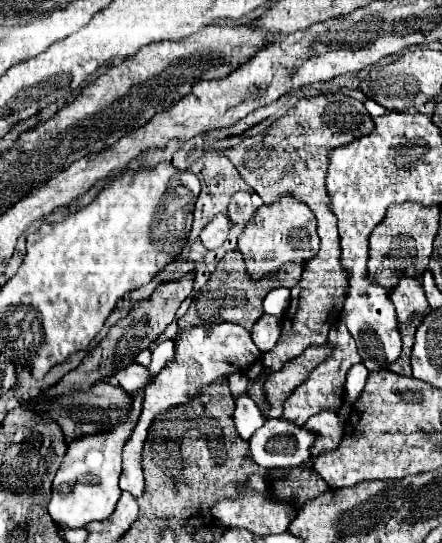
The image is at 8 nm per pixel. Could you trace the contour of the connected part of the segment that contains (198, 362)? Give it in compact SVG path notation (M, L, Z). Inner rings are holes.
M220 322L216 326L204 328L204 326L192 326L186 330L180 330L174 338L176 354L174 362L158 372L158 376L152 380L148 388L144 388L144 408L142 414L124 446L124 476L120 480L120 490L130 492L134 498L138 498L144 492L144 478L142 478L142 464L140 464L140 452L148 434L148 428L154 420L154 414L166 412L170 406L188 402L206 382L214 382L218 378L228 378L234 372L240 372L238 366L232 366L230 362L244 362L244 372L252 366L252 362L258 360L260 350L254 346L250 332L238 324L232 322Z

